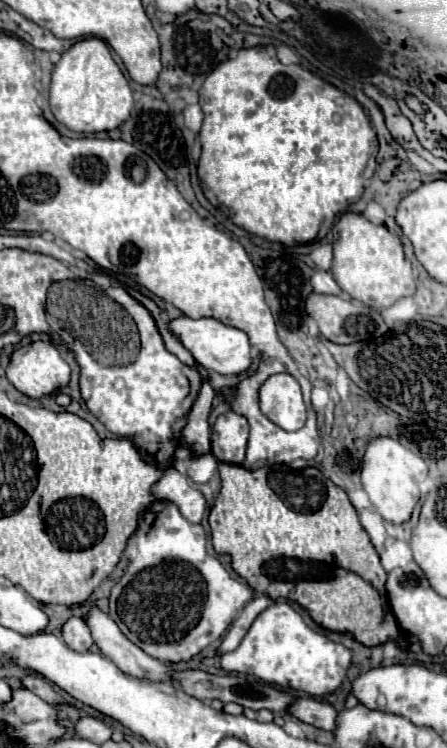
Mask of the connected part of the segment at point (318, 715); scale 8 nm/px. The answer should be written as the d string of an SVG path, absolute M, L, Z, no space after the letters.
M297 698L293 702L293 706L289 708L289 712L305 722L305 724L311 724L315 728L321 728L321 730L329 730L329 732L335 732L335 720L337 720L337 710L331 706L331 704L325 704L325 702L317 702L313 698Z

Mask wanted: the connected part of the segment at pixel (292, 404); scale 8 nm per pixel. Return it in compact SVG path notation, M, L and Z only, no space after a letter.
M291 374L269 376L265 386L261 386L259 406L261 412L283 430L299 430L307 418L299 382Z

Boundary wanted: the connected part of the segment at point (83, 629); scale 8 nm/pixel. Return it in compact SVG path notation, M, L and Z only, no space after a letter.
M69 618L65 624L63 624L63 640L65 644L75 650L75 652L87 652L91 646L93 646L93 636L91 636L91 630L89 626L85 626L85 620L83 618Z

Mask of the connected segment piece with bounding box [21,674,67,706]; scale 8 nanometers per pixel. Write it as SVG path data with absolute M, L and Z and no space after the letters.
M29 674L29 676L23 676L21 678L21 684L27 688L27 690L31 690L33 694L37 694L39 698L43 698L45 702L49 702L49 704L61 704L61 702L67 702L61 694L57 694L51 686L49 686L49 682L43 678L43 676L39 676L39 674Z

